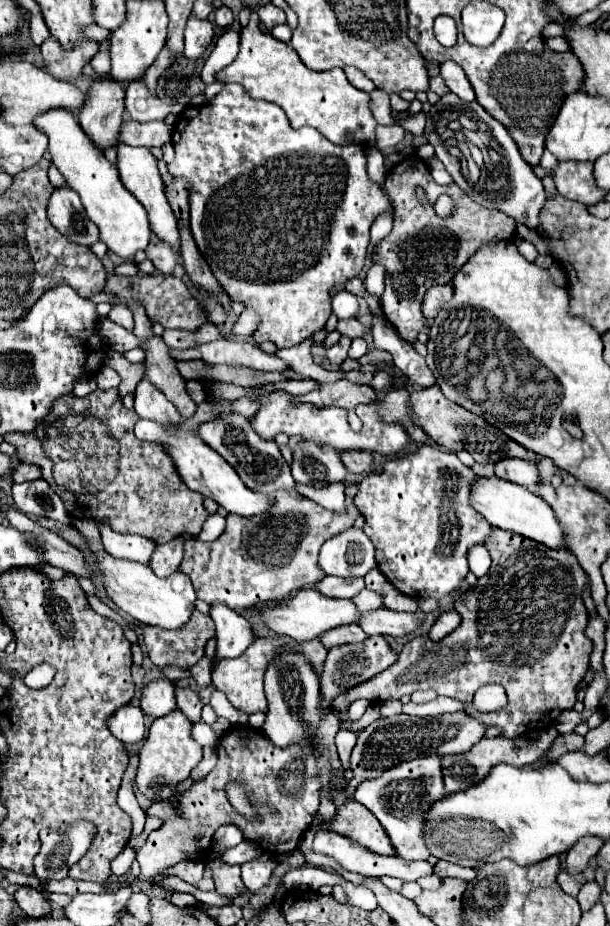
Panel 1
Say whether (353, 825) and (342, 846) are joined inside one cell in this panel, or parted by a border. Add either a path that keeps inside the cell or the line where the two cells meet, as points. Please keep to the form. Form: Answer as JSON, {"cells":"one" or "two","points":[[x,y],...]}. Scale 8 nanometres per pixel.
{"cells":"two","points":[[322,827],[334,830],[343,836],[348,836],[351,840],[355,840],[355,842],[362,845],[362,847],[368,848],[378,855],[395,855]]}

